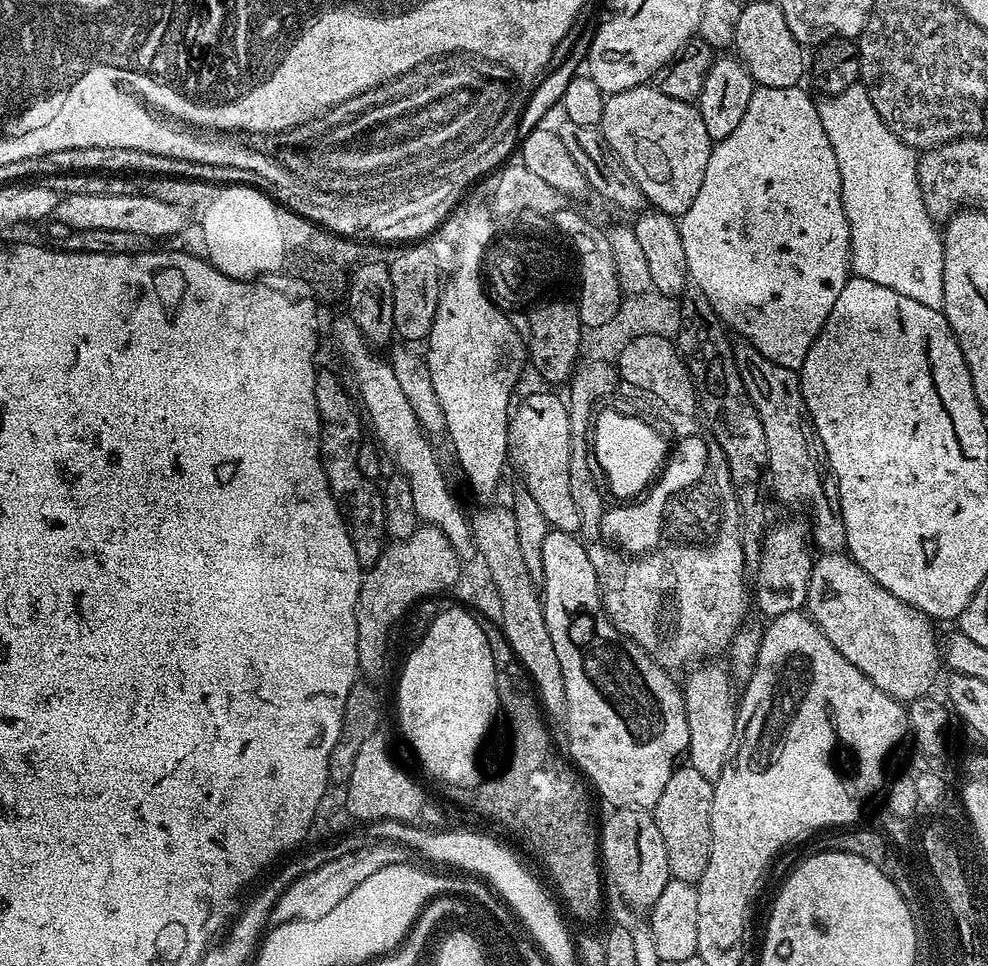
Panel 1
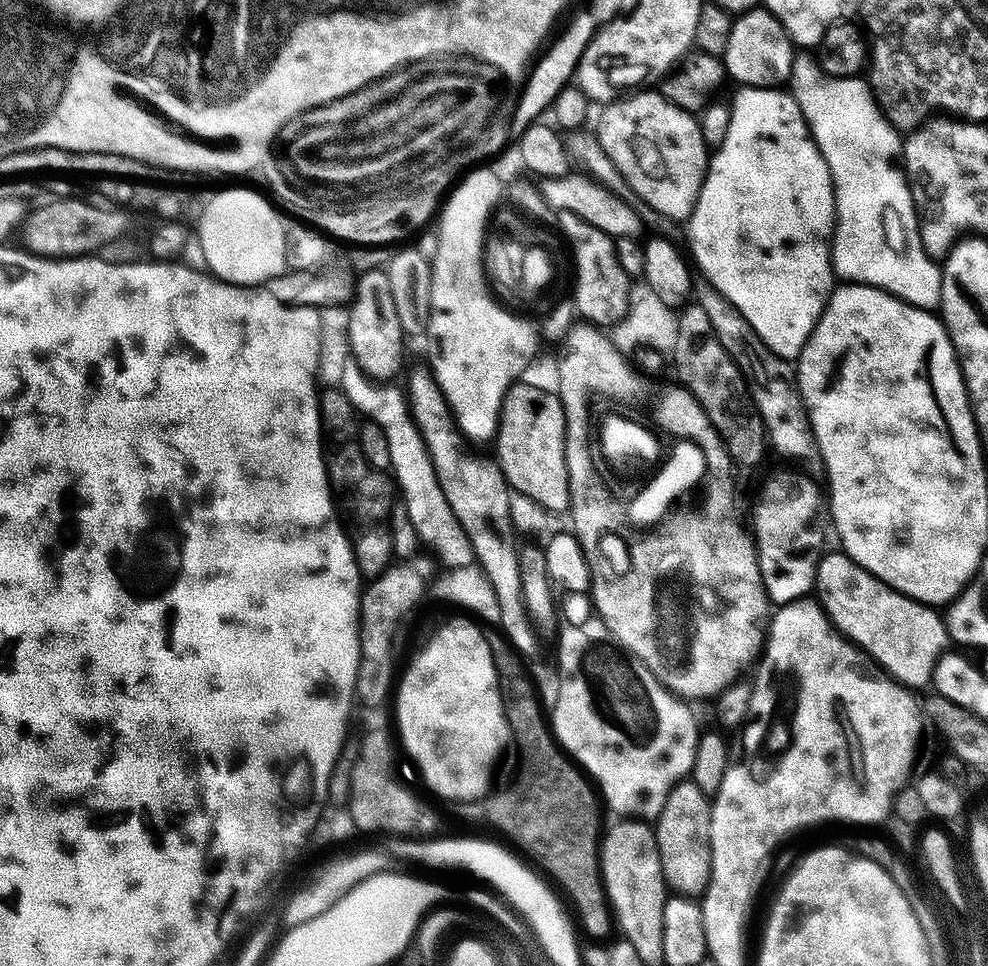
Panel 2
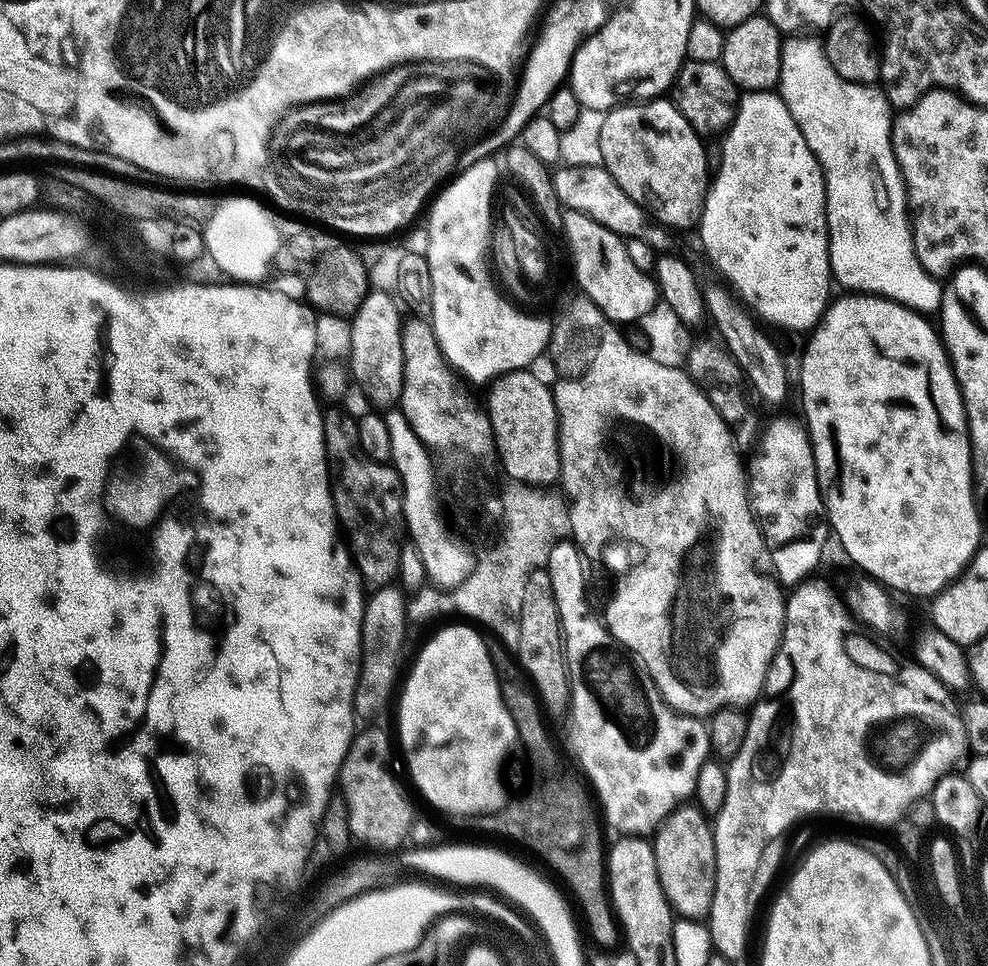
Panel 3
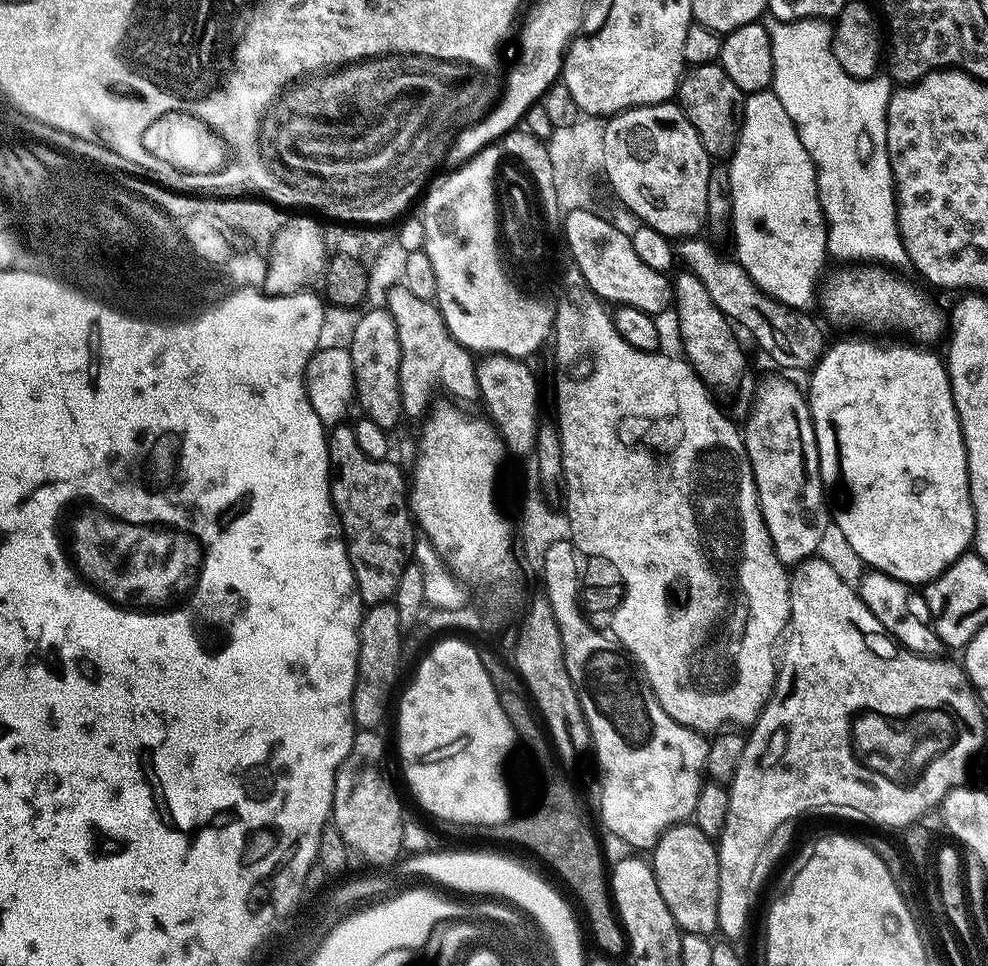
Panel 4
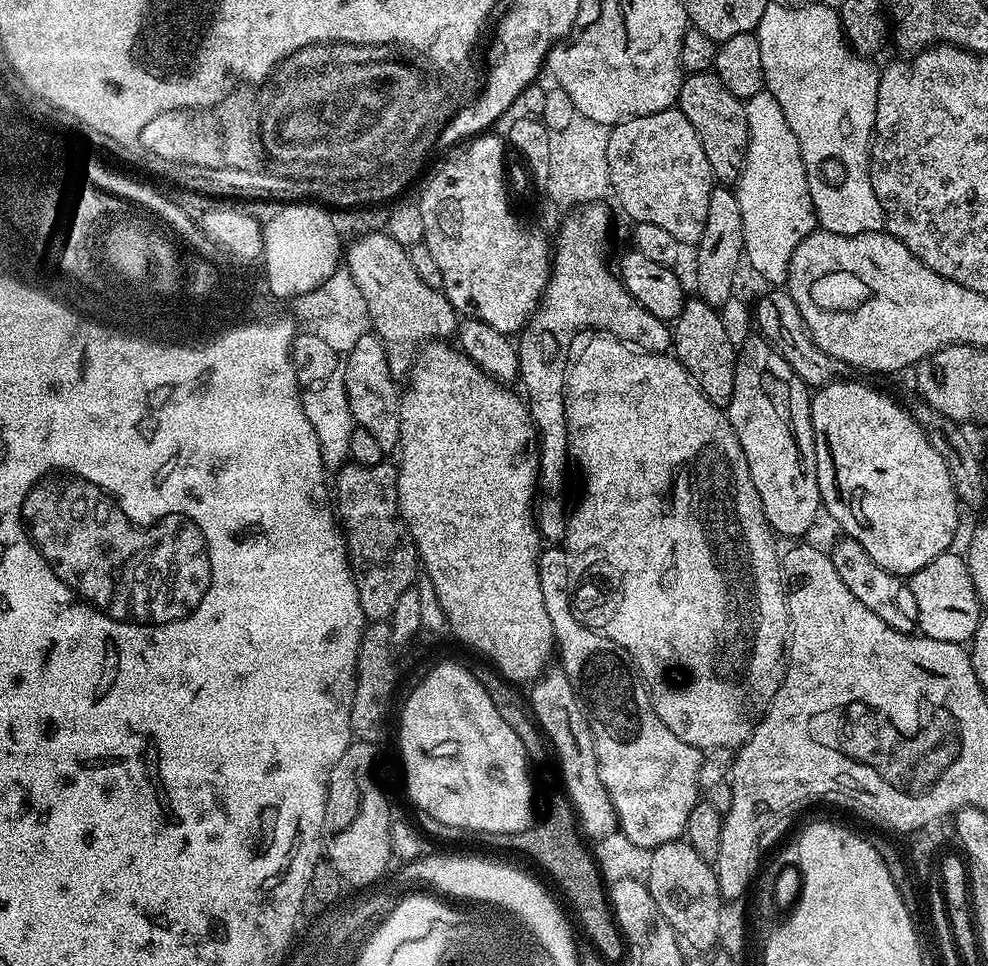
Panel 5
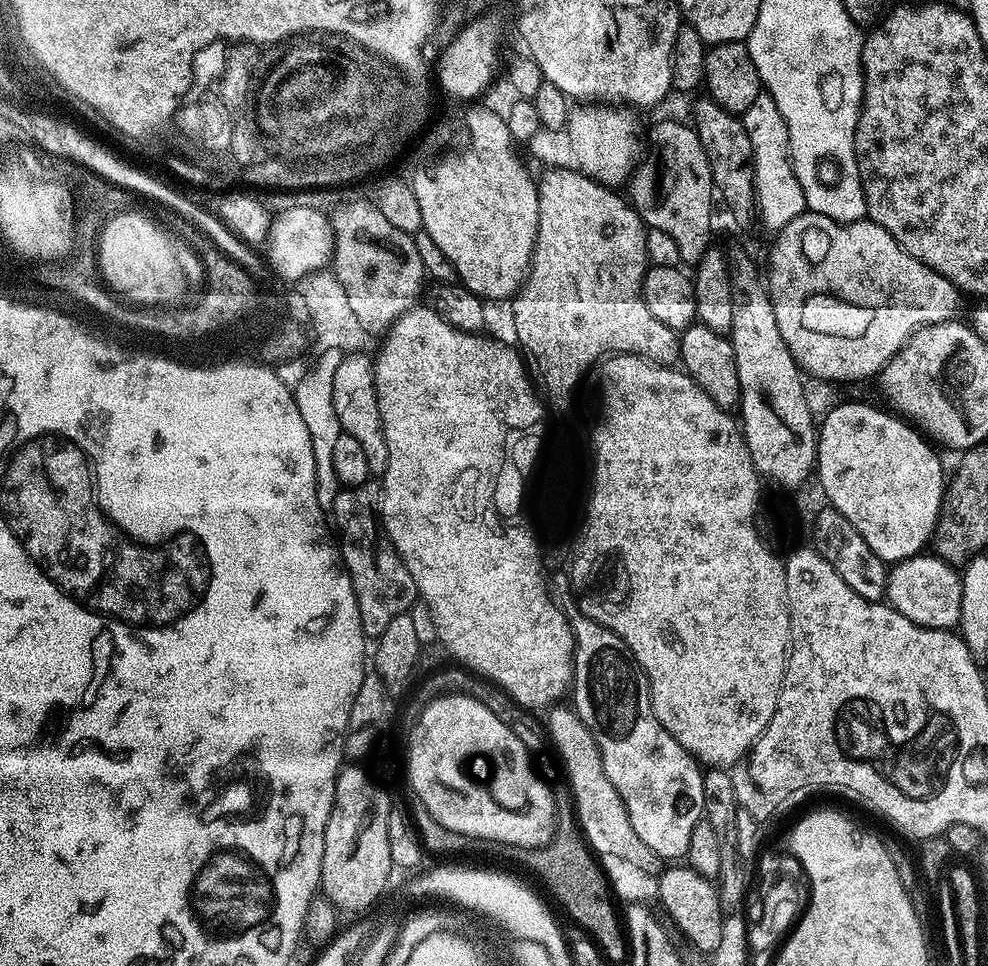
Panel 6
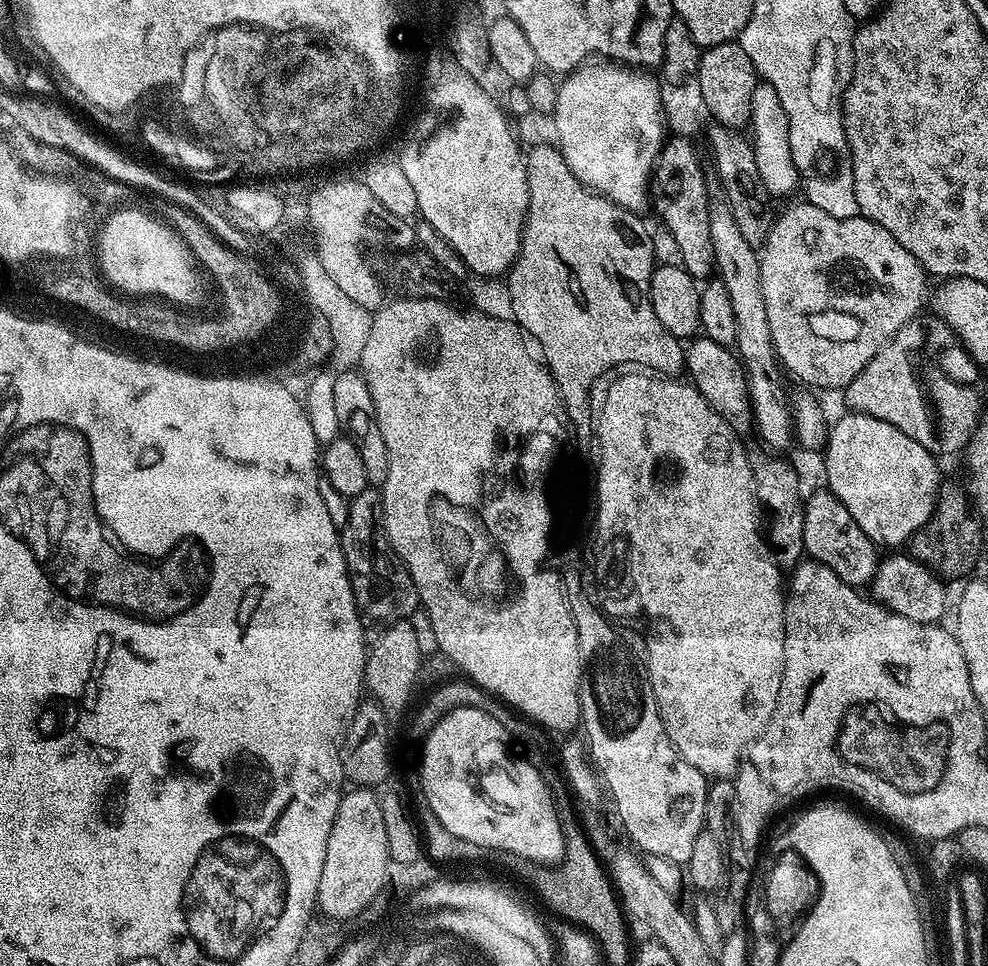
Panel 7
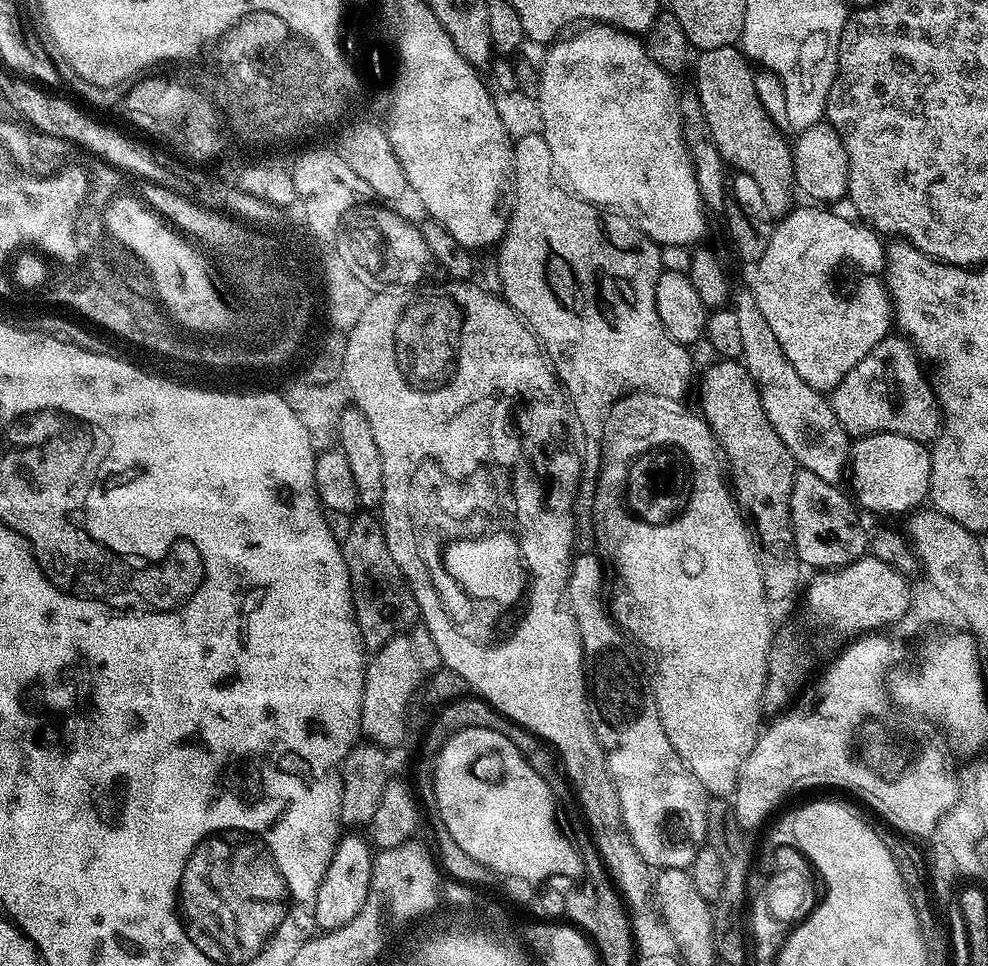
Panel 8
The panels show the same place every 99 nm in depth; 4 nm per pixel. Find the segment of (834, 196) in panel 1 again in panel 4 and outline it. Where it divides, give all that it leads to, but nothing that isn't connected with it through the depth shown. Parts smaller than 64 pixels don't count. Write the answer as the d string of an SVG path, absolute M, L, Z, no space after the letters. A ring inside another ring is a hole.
M772 91L745 95L744 120L740 123L740 136L736 139L736 149L732 151L728 168L732 195L730 233L736 239L735 262L745 268L768 296L787 307L807 309L807 304L811 300L813 303L817 293L824 260L829 259L828 222L824 219L824 207L820 205L812 155L806 146L802 146L802 138L798 138L798 130L794 122L790 122L790 114L786 114L782 102L778 102Z

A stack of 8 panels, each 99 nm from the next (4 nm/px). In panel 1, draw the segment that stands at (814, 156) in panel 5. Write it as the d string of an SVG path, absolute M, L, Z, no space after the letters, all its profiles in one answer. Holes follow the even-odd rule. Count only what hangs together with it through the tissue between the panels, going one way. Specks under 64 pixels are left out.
M853 82L837 96L825 95L818 107L826 138L830 138L834 158L838 158L842 202L850 226L851 271L857 276L865 276L870 282L878 282L878 286L898 290L898 294L906 294L906 298L914 298L914 302L922 302L922 306L943 309L944 241L937 221L933 220L924 205L918 178L917 149L906 146L906 142L899 140L888 129L878 110L874 110L870 94L859 82Z

